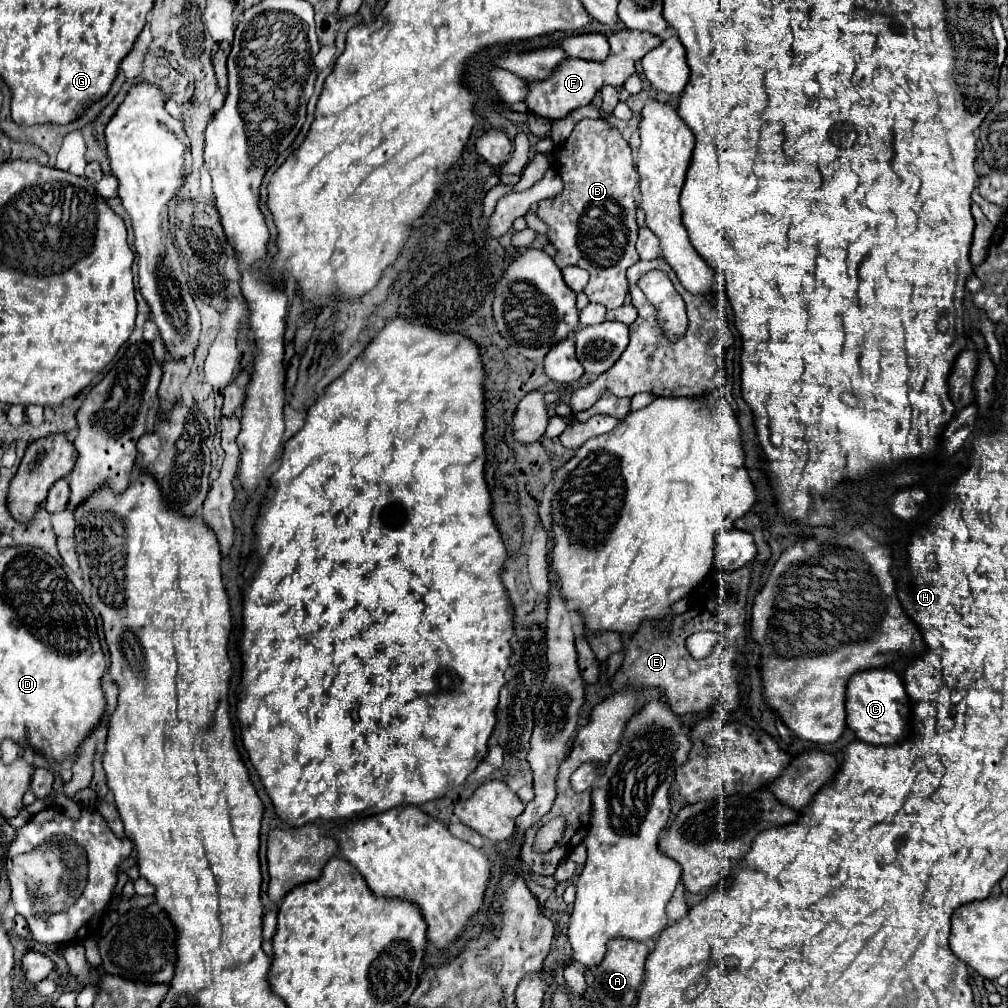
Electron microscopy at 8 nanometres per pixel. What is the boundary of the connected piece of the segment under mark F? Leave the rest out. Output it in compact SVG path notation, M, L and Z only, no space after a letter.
M616 30L610 34L610 56L606 56L604 62L586 62L578 58L564 58L558 68L540 82L528 82L528 96L526 96L526 106L530 114L548 118L548 120L560 120L572 110L586 106L592 102L596 92L602 86L614 86L620 88L624 86L626 78L636 72L636 62L652 48L656 48L662 40L650 32L634 32L634 30Z

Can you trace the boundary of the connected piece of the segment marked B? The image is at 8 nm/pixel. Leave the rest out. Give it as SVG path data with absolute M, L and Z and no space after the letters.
M586 118L556 146L554 168L562 176L562 196L542 200L536 212L548 226L548 240L556 248L554 262L558 268L578 266L588 270L590 280L584 288L588 300L608 310L620 308L628 296L626 270L640 260L634 248L638 238L638 224L634 218L638 172L632 148L610 122Z

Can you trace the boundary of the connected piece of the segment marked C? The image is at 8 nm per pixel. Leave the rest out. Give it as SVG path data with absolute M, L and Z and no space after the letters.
M874 668L854 674L846 686L846 712L848 726L860 740L868 744L896 744L908 736L910 700L900 676L894 670Z

